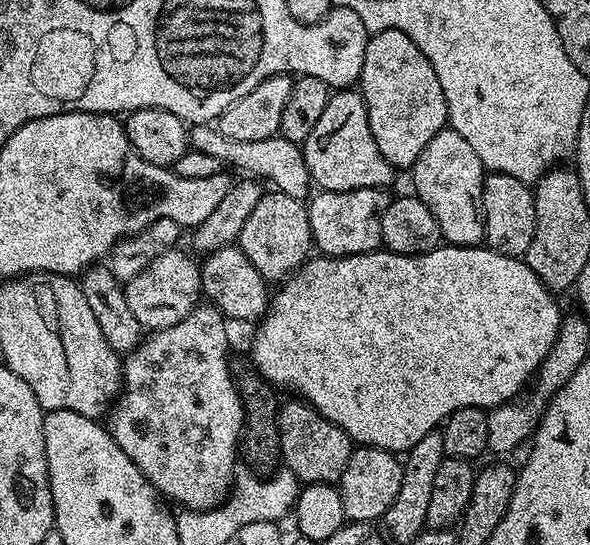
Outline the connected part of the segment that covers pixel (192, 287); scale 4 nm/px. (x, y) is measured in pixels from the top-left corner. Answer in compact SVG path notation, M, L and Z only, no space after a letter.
M173 249L162 253L138 277L124 284L126 301L134 317L138 317L141 328L149 332L170 329L170 325L178 325L201 302L200 269L196 261L192 261L187 250Z

